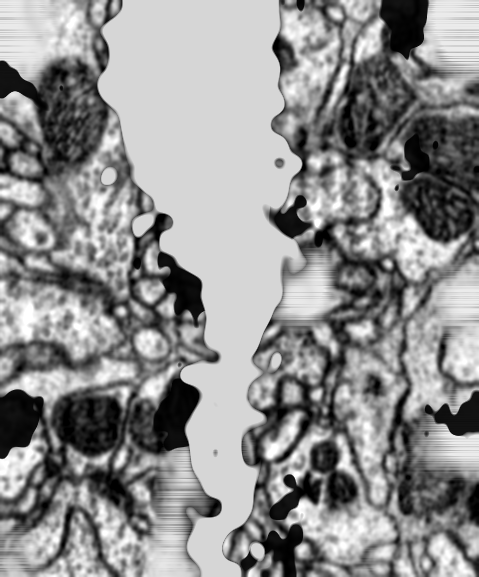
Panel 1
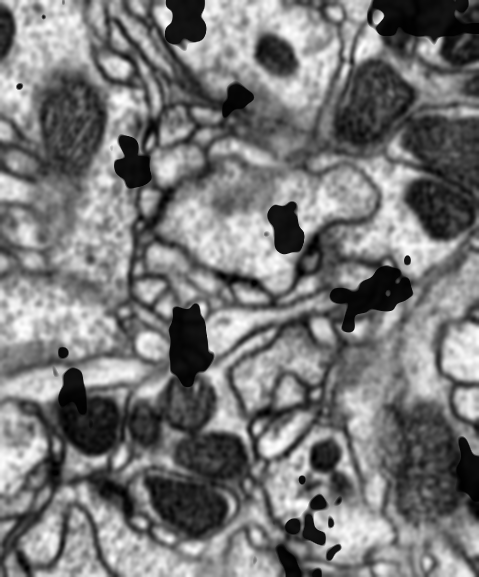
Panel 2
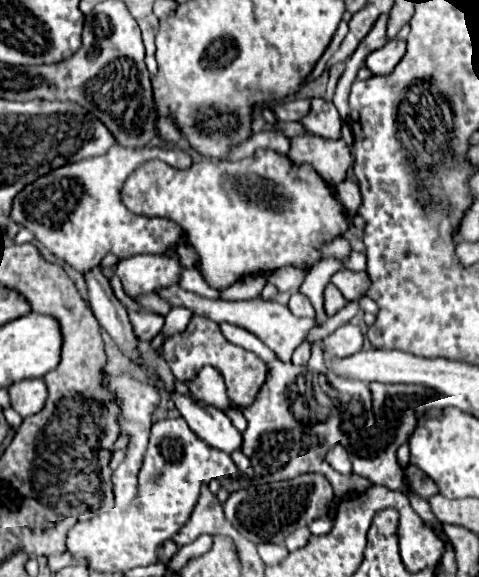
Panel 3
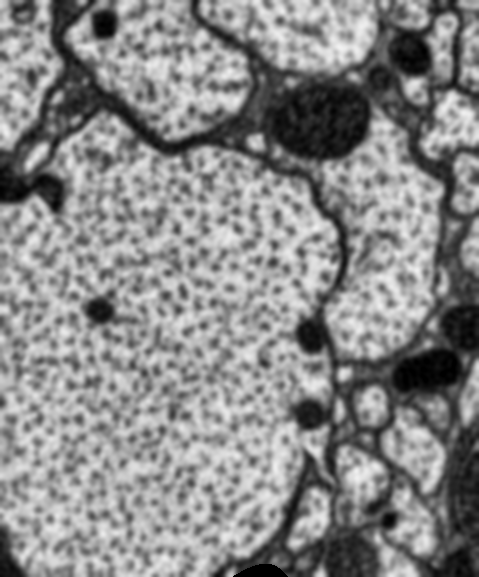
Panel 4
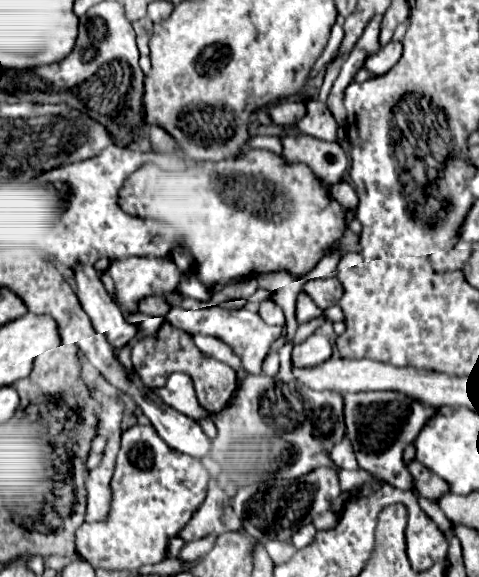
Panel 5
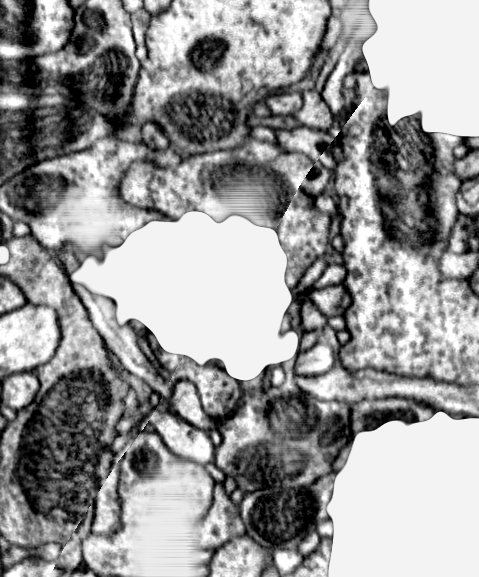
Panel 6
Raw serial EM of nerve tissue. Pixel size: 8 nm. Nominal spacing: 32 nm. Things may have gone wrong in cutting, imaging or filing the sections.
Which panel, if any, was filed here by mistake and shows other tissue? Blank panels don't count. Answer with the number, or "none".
4

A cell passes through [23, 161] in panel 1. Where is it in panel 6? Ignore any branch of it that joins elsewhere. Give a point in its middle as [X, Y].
[468, 166]

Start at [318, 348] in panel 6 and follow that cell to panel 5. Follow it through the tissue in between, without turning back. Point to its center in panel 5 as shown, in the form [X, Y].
[315, 350]

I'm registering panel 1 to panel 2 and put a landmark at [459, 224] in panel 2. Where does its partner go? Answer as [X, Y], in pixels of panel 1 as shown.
[459, 224]

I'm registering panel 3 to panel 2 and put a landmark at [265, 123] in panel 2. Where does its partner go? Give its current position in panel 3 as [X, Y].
[231, 118]

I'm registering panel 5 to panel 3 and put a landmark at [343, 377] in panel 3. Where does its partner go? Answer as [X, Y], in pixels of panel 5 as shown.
[313, 385]

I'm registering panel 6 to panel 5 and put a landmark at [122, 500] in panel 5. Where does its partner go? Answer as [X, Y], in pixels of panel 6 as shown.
[127, 508]

